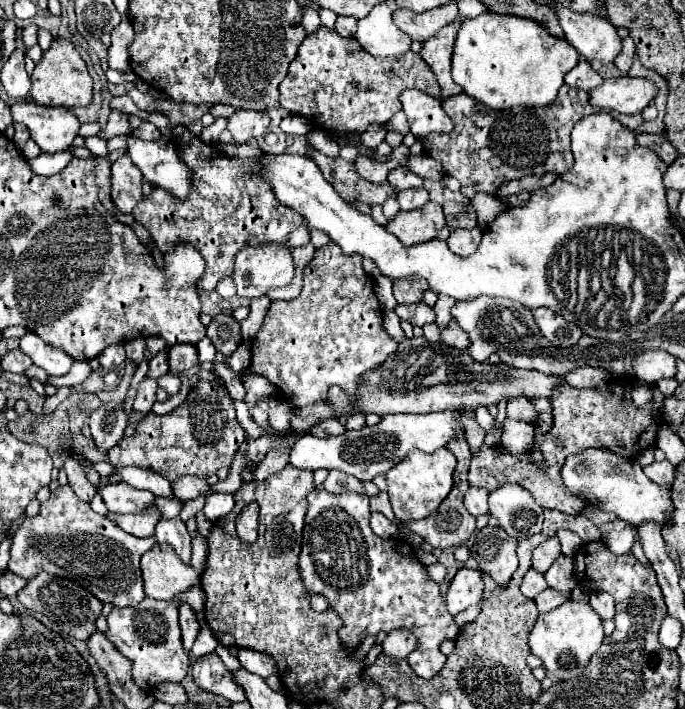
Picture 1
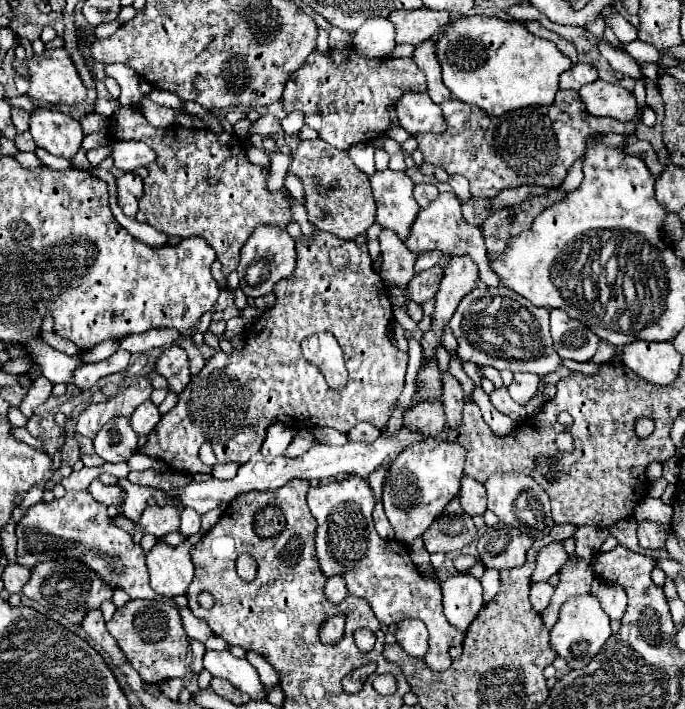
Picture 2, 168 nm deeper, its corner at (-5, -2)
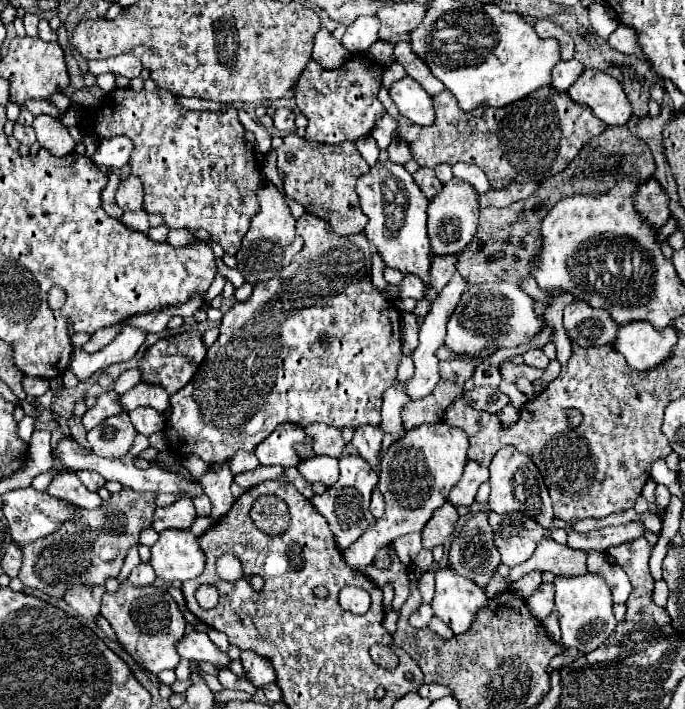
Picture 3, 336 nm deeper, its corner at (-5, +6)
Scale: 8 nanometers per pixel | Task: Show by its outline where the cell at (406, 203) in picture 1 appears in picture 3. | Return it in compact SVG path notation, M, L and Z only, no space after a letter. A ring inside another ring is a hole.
M419 168L419 170L413 174L413 180L415 180L415 184L423 190L423 194L425 194L429 200L443 188L443 184L439 182L439 178L435 176L435 172L433 172L431 168Z

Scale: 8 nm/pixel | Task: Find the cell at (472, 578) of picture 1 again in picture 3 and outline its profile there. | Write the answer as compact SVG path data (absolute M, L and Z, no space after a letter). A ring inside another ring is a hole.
M445 568L435 572L435 598L431 606L435 616L447 622L455 634L463 634L473 624L477 612L487 606L487 594L455 570Z

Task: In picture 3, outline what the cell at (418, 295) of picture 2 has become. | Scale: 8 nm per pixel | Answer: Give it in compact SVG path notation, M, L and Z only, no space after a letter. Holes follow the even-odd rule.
M433 256L431 288L435 292L441 292L447 286L451 276L455 274L455 264L457 264L457 256Z

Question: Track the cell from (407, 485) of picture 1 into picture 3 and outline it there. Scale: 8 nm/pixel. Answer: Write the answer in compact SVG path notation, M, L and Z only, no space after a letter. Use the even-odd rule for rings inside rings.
M445 422L413 428L403 440L395 440L381 458L377 484L385 500L385 516L345 550L347 564L355 570L363 570L373 562L373 556L385 544L391 544L403 534L421 532L433 512L447 500L453 484L461 478L467 462L467 448L467 434L461 428L447 426Z

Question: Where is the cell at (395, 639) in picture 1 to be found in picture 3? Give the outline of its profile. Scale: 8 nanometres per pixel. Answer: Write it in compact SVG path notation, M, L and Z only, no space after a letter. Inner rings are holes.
M421 604L421 606L409 616L409 622L411 622L411 626L415 626L415 628L425 628L431 618L433 618L431 606L429 606L429 604Z

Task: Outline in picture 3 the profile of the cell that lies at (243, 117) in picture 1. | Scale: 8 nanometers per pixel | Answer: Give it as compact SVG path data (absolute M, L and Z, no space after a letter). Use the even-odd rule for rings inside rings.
M277 108L273 114L273 122L281 132L295 132L295 114L289 108Z

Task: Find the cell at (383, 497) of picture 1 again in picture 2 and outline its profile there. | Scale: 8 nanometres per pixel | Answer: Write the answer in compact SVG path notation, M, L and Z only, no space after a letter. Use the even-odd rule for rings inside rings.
M379 466L369 478L367 478L367 482L369 482L369 486L371 486L371 490L373 490L373 496L377 498L377 502L381 502L381 496L383 496L383 482L385 482L385 470L383 470L383 466Z

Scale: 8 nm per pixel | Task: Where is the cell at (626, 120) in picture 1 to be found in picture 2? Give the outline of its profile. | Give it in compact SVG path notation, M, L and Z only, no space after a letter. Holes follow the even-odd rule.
M559 90L557 92L557 96L555 96L555 102L551 104L551 106L539 106L539 108L533 108L533 110L515 110L515 112L507 112L507 114L503 114L503 116L497 116L497 118L491 118L491 116L487 116L481 108L475 108L473 104L463 104L461 100L455 100L455 98L451 98L451 100L447 100L447 102L443 102L441 104L441 110L443 110L443 116L445 116L445 122L447 122L447 132L443 132L443 134L419 134L417 136L417 140L419 140L419 150L423 152L423 160L425 162L431 162L433 166L439 166L439 168L443 168L447 174L461 174L461 176L465 176L467 180L469 180L469 184L471 184L471 196L473 198L493 198L493 196L497 196L501 190L505 190L505 188L517 188L517 186L523 186L523 184L527 184L527 186L535 186L535 184L541 184L541 186L547 186L547 188L555 188L555 186L559 186L561 182L563 182L563 178L565 178L565 174L567 174L567 170L571 168L571 164L577 160L577 158L581 158L583 156L583 152L585 152L585 136L587 134L591 134L591 132L617 132L617 134L635 134L635 122L619 122L619 120L611 120L611 118L607 118L607 116L603 116L603 118L597 118L597 116L591 116L585 108L583 108L583 102L579 100L579 92L575 92L575 90Z

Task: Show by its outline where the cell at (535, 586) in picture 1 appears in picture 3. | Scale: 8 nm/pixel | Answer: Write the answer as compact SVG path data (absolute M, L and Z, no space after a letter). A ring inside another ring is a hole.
M541 584L533 596L527 598L527 608L537 620L545 620L555 610L555 588L553 584Z

